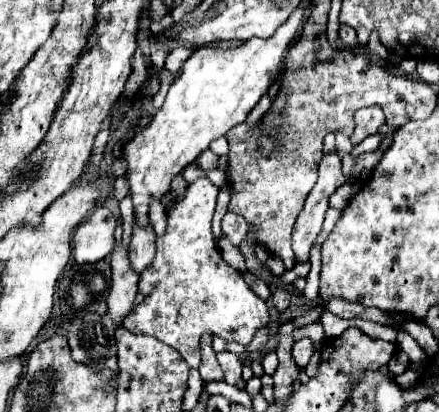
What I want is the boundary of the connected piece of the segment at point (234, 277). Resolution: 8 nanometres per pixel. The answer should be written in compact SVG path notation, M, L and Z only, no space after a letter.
M199 177L189 185L185 199L173 205L167 213L167 233L157 239L157 255L139 279L145 301L123 321L129 331L149 333L177 349L193 369L201 365L199 345L205 333L249 345L255 331L271 323L267 303L249 289L239 271L221 259L211 233L215 199L217 187L207 177Z

